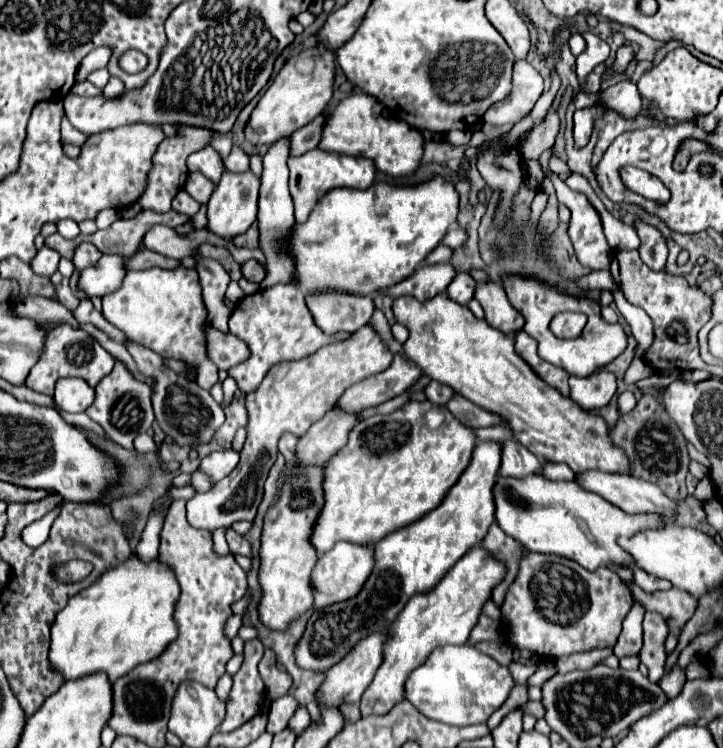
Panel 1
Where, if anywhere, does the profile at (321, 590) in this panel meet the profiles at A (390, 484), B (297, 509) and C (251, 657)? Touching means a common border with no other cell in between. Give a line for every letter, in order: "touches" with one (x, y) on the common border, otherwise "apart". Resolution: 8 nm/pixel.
A: touches (346, 541)
B: touches (311, 583)
C: apart

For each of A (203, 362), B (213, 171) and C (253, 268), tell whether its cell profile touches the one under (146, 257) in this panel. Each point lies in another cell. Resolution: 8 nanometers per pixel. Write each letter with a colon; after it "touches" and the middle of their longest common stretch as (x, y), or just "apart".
A: touches (155, 266)
B: apart
C: apart

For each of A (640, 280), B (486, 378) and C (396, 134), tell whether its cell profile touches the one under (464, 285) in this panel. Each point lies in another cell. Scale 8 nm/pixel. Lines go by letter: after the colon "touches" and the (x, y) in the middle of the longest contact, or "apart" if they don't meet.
A: apart
B: touches (453, 299)
C: apart

